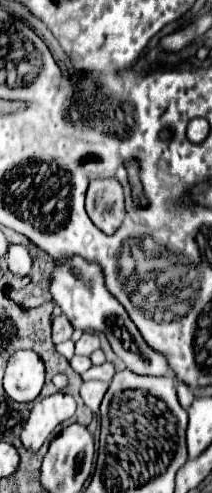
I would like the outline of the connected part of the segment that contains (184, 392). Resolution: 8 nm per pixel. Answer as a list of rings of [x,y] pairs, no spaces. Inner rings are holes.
[[[175,377],[175,383],[177,383],[177,395],[179,395],[179,403],[187,409],[189,405],[191,405],[191,401],[193,401],[193,391],[191,391],[191,387],[189,385],[185,385],[183,381],[177,381],[177,377]]]

